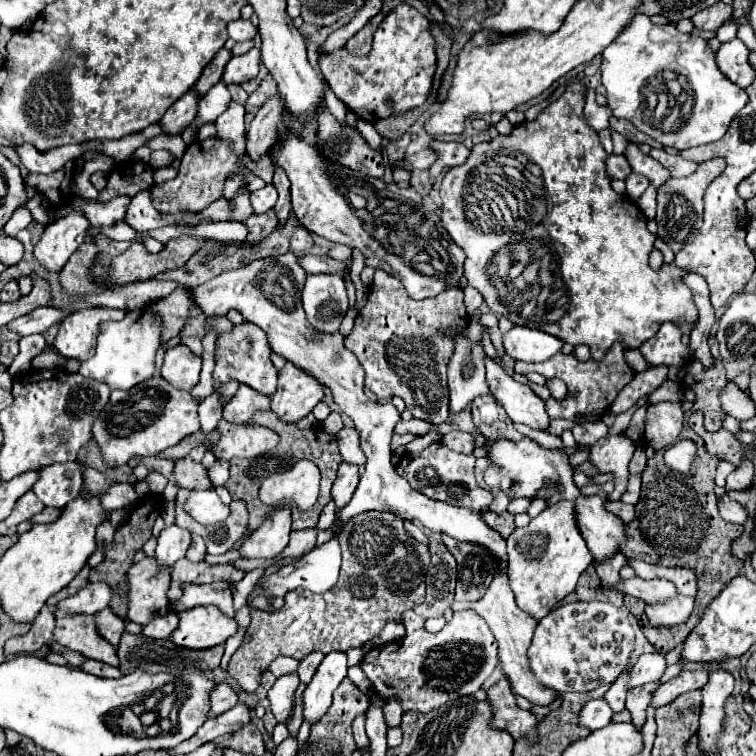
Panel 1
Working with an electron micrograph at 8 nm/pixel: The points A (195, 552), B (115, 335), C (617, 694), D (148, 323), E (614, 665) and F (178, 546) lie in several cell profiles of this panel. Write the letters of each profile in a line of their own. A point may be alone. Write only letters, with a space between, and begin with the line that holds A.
A
B D
C
E
F

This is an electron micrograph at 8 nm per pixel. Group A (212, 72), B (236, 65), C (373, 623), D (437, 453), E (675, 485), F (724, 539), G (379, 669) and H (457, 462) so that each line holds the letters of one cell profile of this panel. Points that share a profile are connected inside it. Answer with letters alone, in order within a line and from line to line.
A
B
C
D H
E F
G

